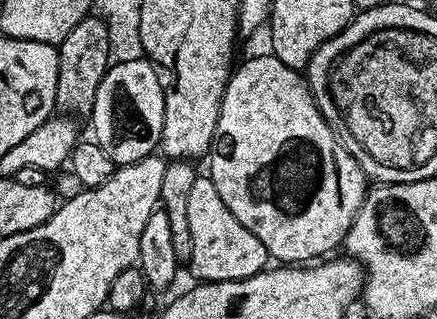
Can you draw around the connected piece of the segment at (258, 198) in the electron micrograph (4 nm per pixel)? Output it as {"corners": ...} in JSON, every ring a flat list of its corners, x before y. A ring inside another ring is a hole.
{"corners":[[265,52,258,58,247,59,242,66,240,63,230,74,229,83,223,92,223,104,219,108,219,120,215,124,215,136,213,143,209,146,207,161,209,161,207,177,215,184,215,192,219,192,223,204,227,204,227,208,231,208,231,216,235,216,235,220,239,220,239,224,243,224,243,228,247,228,247,232,251,232,251,236,255,236,261,241,263,248,267,248,270,259,281,264,309,264,314,260,321,260,332,255,336,251,333,249,336,246,338,249,344,243,347,232,367,193,365,171,359,168,359,164,353,159,351,152,347,152,344,144,338,142,337,134,327,124,327,120,323,120,313,99,313,93,309,91,308,81,298,71,287,68,287,64,283,64,283,60,276,58,272,52]]}

